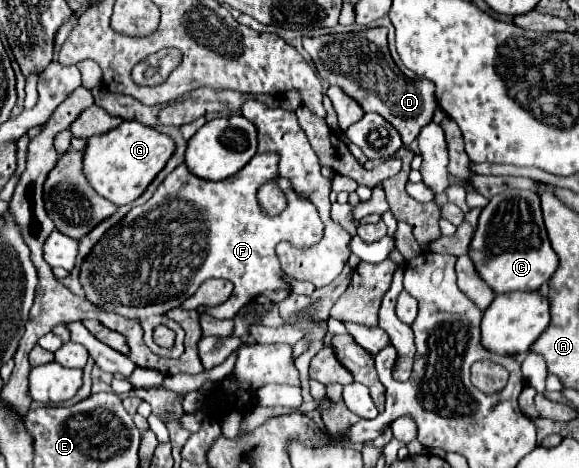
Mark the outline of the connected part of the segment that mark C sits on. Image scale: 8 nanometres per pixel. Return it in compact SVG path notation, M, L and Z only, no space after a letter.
M505 190L481 210L477 230L469 244L469 258L477 274L495 294L533 292L557 270L559 258L553 252L541 214L539 194L533 190Z

